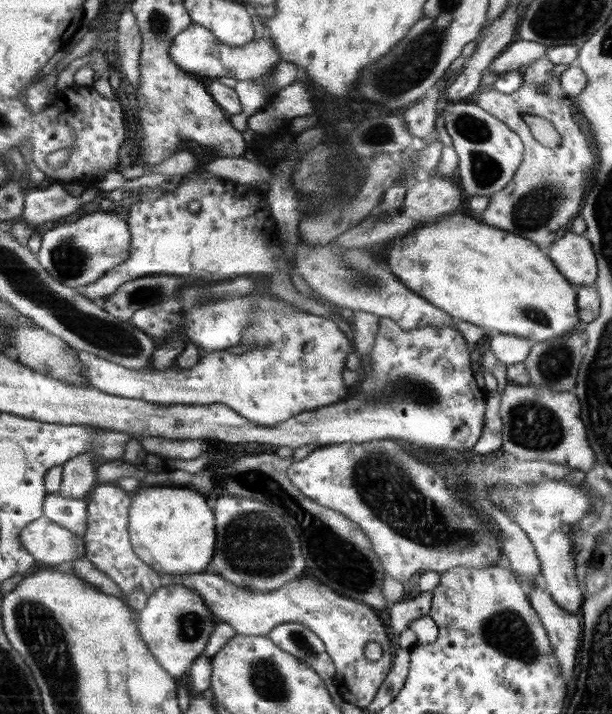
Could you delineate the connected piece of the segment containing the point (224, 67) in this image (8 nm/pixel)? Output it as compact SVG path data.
M191 23L188 29L184 29L172 39L171 44L168 53L174 64L177 64L178 68L184 72L194 74L205 81L227 76L236 80L265 82L265 80L269 80L275 66L281 62L272 37L267 35L251 40L245 47L232 48L232 46L226 46L220 42L210 30Z

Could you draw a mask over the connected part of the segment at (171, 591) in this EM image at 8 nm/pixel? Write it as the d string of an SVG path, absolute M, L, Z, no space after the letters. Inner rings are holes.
M183 584L162 585L157 588L148 598L146 607L135 614L138 632L142 640L147 644L154 658L178 681L184 672L192 666L194 659L204 652L208 638L212 634L217 624L215 616L206 608L206 604L202 604L202 598L197 592L190 590Z

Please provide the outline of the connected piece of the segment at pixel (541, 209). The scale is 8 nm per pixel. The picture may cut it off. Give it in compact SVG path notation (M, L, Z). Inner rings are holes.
M545 57L540 60L534 60L530 64L527 64L526 71L523 75L523 86L516 92L509 95L504 95L492 87L485 87L478 90L476 93L470 96L469 101L478 104L480 108L491 112L500 121L504 121L506 127L514 131L523 142L525 146L522 162L516 169L512 180L506 184L506 186L498 192L491 194L491 199L488 206L479 215L479 219L487 225L499 228L516 236L522 236L527 238L538 245L538 248L547 255L552 248L553 242L556 240L556 232L560 228L568 228L569 224L573 221L573 218L579 215L583 205L583 199L588 189L593 184L594 176L594 164L596 164L596 158L590 149L590 142L584 135L582 130L578 128L572 114L574 114L574 100L569 97L564 89L561 87L560 76L555 76L554 63L548 61ZM545 86L545 92L538 94L536 88ZM523 114L531 114L532 116L541 116L542 118L550 121L554 125L555 130L559 132L560 138L562 138L561 145L558 148L548 149L541 142L538 142L531 133L530 128L525 125L522 118Z

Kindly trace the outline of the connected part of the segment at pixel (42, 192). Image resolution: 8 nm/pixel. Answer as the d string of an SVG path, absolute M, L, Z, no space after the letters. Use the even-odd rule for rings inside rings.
M55 180L47 187L38 187L25 194L25 205L21 215L30 226L41 231L52 225L52 222L55 224L65 216L74 214L80 206L91 202L98 195L107 198L107 192L95 186L87 187L80 196L72 196Z

